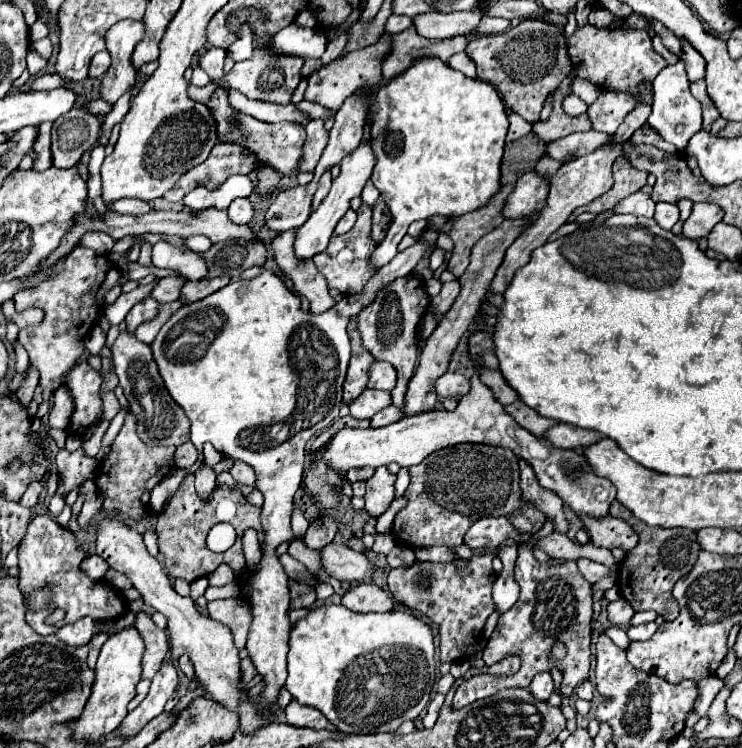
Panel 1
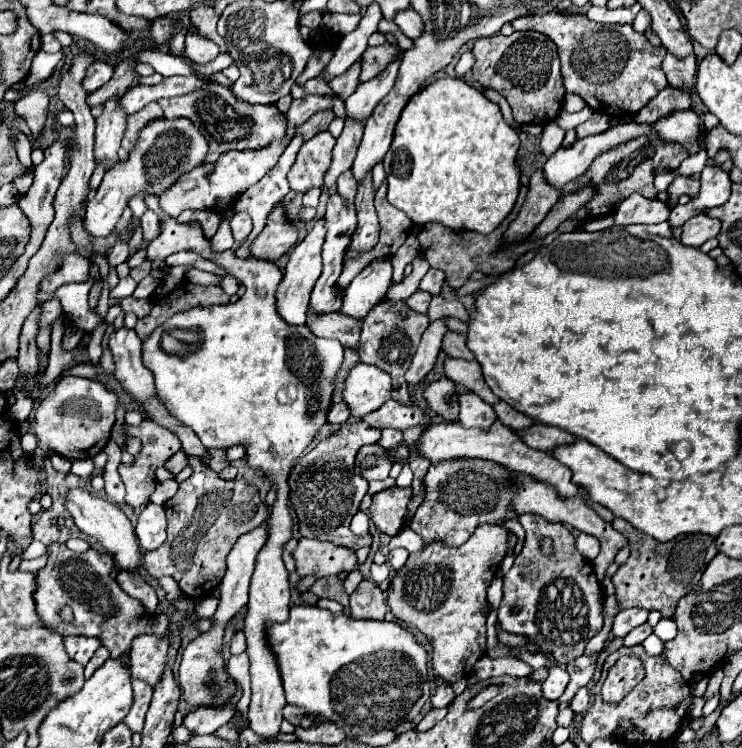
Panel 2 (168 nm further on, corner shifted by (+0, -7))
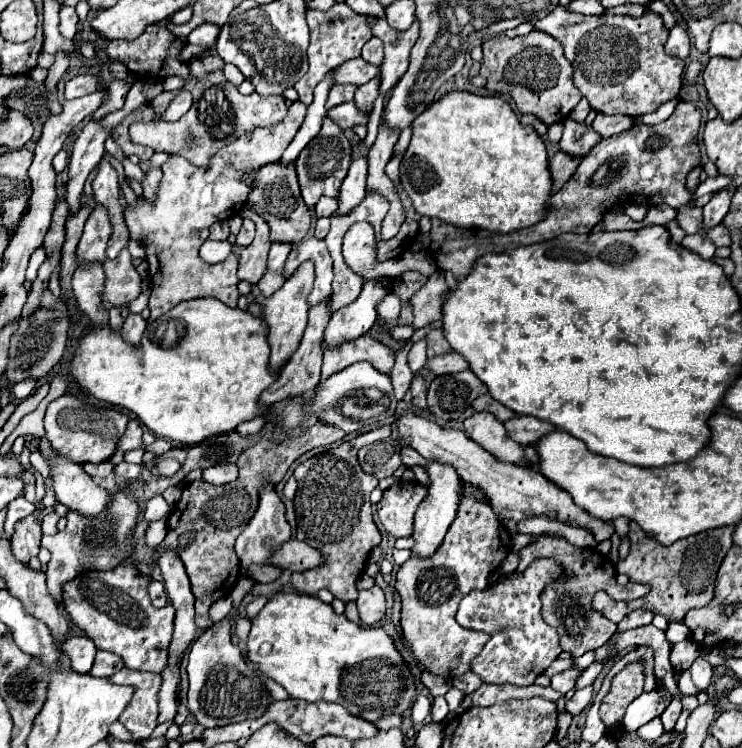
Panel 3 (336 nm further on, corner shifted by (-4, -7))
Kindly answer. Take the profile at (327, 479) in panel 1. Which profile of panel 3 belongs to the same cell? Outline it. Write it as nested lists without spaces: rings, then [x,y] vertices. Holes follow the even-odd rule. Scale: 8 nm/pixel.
[[[388,426],[370,430],[350,442],[334,446],[328,452],[302,462],[294,470],[298,480],[298,492],[294,498],[298,522],[296,538],[304,540],[312,548],[318,548],[318,552],[324,556],[324,562],[318,568],[292,574],[292,584],[298,592],[316,596],[318,590],[326,588],[342,602],[354,602],[358,598],[356,582],[364,574],[370,550],[380,544],[380,532],[374,524],[370,504],[370,492],[378,486],[378,478],[362,472],[356,454],[362,446],[386,438],[390,432],[392,430]]]

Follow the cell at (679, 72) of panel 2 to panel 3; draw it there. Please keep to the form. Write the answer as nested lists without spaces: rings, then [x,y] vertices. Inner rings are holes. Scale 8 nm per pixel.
[[[676,24],[676,26],[670,30],[668,42],[666,42],[666,46],[664,46],[666,54],[684,60],[684,58],[688,58],[690,48],[692,48],[692,42],[690,42],[690,36],[688,36],[686,28],[682,28],[682,26]]]

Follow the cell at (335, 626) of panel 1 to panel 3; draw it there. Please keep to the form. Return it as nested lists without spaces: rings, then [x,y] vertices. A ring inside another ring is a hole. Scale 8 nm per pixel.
[[[278,592],[250,622],[252,628],[246,642],[248,660],[264,676],[272,678],[282,688],[286,688],[292,698],[300,698],[306,702],[336,702],[342,704],[350,714],[374,722],[386,714],[406,712],[418,694],[412,672],[404,664],[392,638],[382,628],[356,626],[346,616],[338,616],[330,604],[324,604],[316,596]]]

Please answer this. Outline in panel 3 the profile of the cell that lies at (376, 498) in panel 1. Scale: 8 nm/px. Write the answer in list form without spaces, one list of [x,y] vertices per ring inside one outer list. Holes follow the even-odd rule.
[[[400,480],[384,490],[382,500],[378,502],[378,518],[388,534],[394,538],[412,536],[414,512],[424,500],[426,490],[426,484],[418,484],[414,480]]]

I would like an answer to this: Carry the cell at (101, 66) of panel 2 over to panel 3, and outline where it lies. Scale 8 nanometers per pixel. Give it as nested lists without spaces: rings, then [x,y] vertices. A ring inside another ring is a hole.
[[[82,74],[82,76],[74,76],[70,80],[70,86],[68,86],[68,100],[74,100],[74,98],[80,98],[80,96],[86,96],[86,94],[92,94],[100,88],[100,80],[92,74]]]

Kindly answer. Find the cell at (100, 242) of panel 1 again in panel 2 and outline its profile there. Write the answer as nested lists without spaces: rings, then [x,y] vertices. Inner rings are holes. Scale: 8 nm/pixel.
[[[120,244],[120,246],[114,246],[114,250],[110,254],[106,254],[106,260],[110,266],[118,266],[128,258],[128,254],[130,254],[128,244]]]

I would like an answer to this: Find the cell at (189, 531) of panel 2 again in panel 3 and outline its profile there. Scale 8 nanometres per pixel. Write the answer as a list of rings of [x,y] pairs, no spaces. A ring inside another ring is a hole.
[[[316,422],[310,430],[306,430],[304,436],[288,438],[284,442],[266,440],[244,450],[238,456],[240,476],[232,484],[214,486],[204,480],[194,480],[184,486],[180,502],[170,512],[168,534],[162,546],[168,546],[168,548],[172,546],[186,566],[186,572],[192,582],[192,592],[196,598],[196,626],[198,628],[206,630],[214,624],[208,614],[210,606],[216,600],[230,596],[234,584],[240,578],[240,572],[238,572],[240,560],[234,552],[234,542],[256,512],[258,488],[264,482],[280,482],[284,474],[288,472],[290,464],[304,452],[316,446],[330,446],[334,442],[340,442],[344,436],[346,434],[342,430]]]

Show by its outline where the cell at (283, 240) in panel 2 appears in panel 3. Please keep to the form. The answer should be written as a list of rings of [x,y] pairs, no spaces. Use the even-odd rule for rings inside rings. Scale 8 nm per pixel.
[[[266,164],[256,172],[250,172],[244,176],[244,182],[252,186],[248,194],[248,208],[254,208],[254,212],[260,212],[262,218],[270,226],[270,240],[272,242],[288,242],[288,244],[298,244],[304,240],[308,228],[310,228],[310,210],[306,208],[300,186],[298,186],[298,174],[294,164],[290,168],[282,168],[282,164]]]

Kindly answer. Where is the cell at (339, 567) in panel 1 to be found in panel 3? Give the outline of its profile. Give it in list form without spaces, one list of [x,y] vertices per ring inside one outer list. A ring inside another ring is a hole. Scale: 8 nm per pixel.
[[[286,540],[286,544],[282,544],[278,552],[274,552],[268,564],[276,568],[286,568],[292,572],[304,572],[308,568],[316,568],[318,564],[322,564],[322,554],[312,546],[308,546],[306,542]]]

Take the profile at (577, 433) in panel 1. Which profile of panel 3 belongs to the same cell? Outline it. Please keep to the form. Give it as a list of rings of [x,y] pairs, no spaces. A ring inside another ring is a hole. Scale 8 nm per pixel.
[[[518,414],[510,420],[506,420],[504,428],[506,428],[508,436],[522,446],[530,446],[530,444],[538,442],[546,432],[554,430],[554,426],[550,422],[544,422],[544,420],[538,420],[532,416],[518,416]]]

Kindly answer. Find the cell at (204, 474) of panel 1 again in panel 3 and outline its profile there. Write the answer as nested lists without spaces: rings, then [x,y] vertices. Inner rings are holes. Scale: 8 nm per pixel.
[[[128,314],[124,320],[124,326],[122,326],[122,336],[124,336],[124,340],[138,344],[144,334],[144,328],[146,328],[146,320],[140,314]]]

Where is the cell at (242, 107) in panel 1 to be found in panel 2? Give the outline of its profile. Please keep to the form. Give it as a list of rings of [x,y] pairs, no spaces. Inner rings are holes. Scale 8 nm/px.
[[[318,112],[318,114],[314,114],[312,118],[308,118],[304,124],[300,124],[300,128],[296,130],[296,134],[302,136],[302,140],[306,142],[306,140],[310,140],[312,136],[316,136],[318,132],[326,130],[328,124],[332,122],[332,118],[334,118],[334,112]]]

